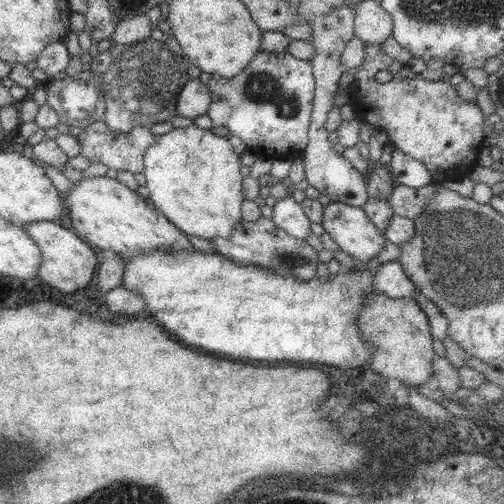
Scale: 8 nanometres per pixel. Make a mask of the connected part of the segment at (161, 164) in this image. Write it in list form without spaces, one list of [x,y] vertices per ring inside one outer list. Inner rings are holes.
[[[190,125],[186,128],[172,127],[170,132],[157,137],[144,155],[144,170],[149,190],[149,200],[174,226],[184,234],[212,240],[214,237],[232,236],[236,225],[243,221],[243,177],[240,174],[241,160],[236,154],[229,136],[220,137],[212,131]]]

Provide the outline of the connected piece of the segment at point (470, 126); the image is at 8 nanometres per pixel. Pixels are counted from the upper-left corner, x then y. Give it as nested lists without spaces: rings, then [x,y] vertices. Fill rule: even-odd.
[[[364,44],[365,60],[354,75],[354,81],[349,85],[350,104],[364,122],[374,124],[377,130],[385,130],[390,144],[408,156],[419,160],[432,173],[433,182],[440,183],[450,178],[468,176],[477,164],[478,154],[484,146],[485,125],[488,118],[482,114],[476,100],[464,100],[449,82],[425,80],[416,73],[408,63],[403,63],[384,52],[382,45]],[[380,71],[392,73],[389,81],[378,77]]]

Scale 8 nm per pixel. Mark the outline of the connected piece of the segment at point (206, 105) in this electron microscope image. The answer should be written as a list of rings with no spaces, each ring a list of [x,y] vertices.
[[[189,80],[179,94],[176,115],[196,118],[206,114],[212,105],[210,89],[200,80]]]

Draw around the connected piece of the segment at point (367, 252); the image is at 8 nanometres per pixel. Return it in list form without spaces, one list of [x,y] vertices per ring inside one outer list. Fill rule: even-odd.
[[[331,201],[324,207],[323,228],[335,240],[339,250],[347,252],[355,260],[369,263],[376,260],[385,246],[385,236],[381,230],[368,218],[362,207]]]

